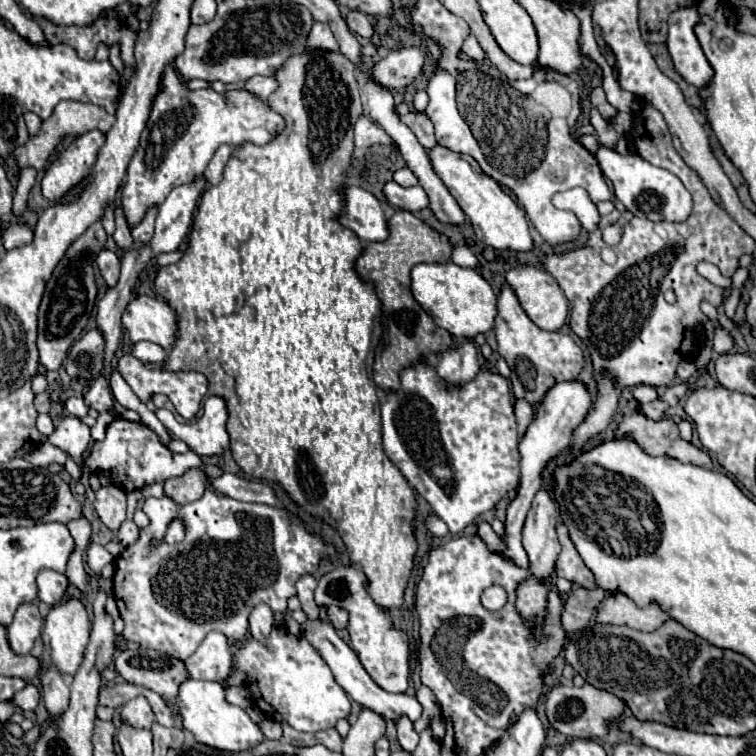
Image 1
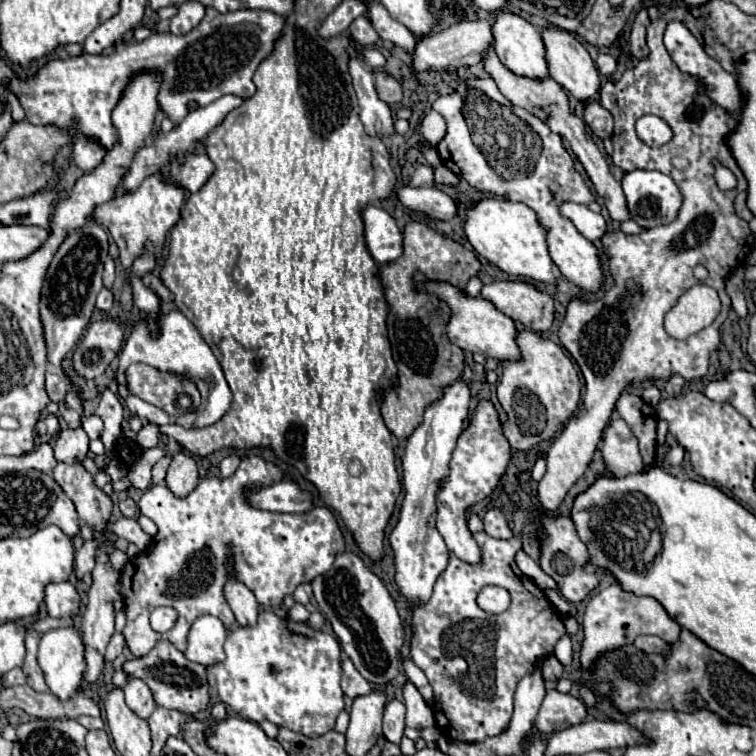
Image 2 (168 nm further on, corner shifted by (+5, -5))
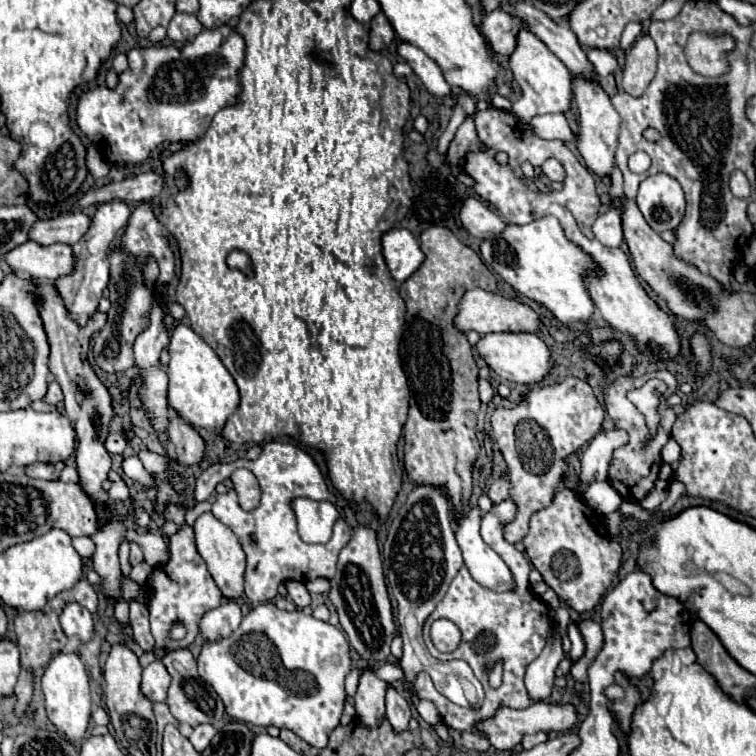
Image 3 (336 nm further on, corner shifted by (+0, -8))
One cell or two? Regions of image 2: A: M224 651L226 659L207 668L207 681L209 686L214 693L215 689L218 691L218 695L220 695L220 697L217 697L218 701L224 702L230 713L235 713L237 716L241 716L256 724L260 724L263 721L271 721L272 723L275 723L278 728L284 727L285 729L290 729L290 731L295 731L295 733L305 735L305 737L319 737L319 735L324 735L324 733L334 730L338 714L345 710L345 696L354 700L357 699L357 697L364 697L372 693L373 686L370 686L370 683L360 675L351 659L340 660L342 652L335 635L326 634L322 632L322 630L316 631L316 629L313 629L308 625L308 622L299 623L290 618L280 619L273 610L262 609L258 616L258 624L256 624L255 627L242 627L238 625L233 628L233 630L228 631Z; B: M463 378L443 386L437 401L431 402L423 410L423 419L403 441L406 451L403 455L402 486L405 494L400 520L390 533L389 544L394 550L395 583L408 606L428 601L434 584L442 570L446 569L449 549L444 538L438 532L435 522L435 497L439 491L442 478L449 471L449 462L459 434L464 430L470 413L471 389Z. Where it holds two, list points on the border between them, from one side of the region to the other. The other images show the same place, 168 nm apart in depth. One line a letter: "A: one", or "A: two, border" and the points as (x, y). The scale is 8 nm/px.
A: two, border (341, 661), (340, 688), (345, 695)
B: one

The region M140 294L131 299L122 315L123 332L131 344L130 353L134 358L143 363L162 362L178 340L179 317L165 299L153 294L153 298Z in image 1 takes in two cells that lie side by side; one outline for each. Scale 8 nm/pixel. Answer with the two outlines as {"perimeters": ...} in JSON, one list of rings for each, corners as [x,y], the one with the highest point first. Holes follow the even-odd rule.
{"perimeters":[[[[140,294],[131,299],[122,315],[123,332],[131,345],[151,342],[169,353],[178,340],[177,312],[165,299]]],[[[141,341],[131,345],[131,355],[143,363],[158,363],[167,359],[168,352],[161,346],[151,342]]]]}

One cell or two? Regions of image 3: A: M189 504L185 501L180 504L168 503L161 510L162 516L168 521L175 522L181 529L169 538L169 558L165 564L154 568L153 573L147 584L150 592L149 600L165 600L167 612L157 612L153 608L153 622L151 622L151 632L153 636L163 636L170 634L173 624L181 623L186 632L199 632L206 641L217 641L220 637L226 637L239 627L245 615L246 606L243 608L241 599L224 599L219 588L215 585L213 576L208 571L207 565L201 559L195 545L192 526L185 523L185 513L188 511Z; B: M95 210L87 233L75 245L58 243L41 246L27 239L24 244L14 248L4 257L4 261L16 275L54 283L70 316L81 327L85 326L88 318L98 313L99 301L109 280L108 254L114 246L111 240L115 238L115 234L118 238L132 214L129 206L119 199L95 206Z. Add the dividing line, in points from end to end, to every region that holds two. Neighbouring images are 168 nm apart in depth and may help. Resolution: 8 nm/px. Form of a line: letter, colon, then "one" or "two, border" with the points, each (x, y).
A: two, border (224, 601), (201, 617), (198, 621), (200, 631)
B: two, border (72, 245), (75, 269), (70, 274), (60, 277), (54, 283)

